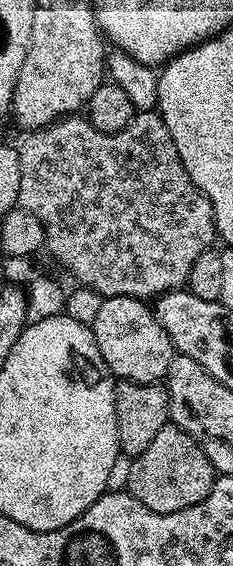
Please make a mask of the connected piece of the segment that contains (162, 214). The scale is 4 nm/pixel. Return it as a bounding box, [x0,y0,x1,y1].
[17,110,217,301]

